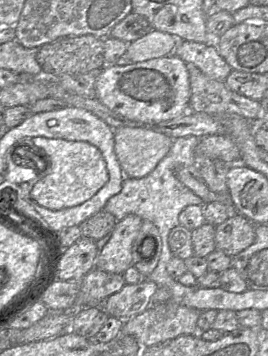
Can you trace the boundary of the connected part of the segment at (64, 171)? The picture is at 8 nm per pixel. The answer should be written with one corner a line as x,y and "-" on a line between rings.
34,137
33,144
45,152
45,176
39,179
30,192
33,201
50,210
74,207
92,198
109,179
106,161
101,151
83,141
68,141

